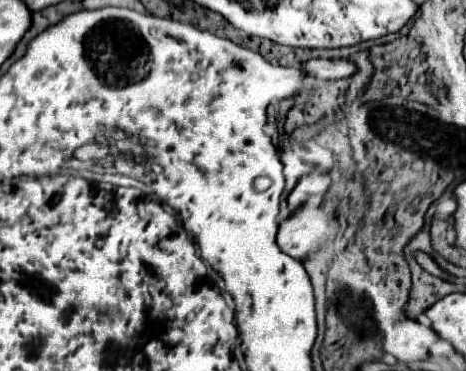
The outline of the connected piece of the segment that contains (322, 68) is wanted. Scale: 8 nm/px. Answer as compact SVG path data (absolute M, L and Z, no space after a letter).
M312 59L304 65L304 69L320 81L348 79L358 73L358 67L348 59Z

